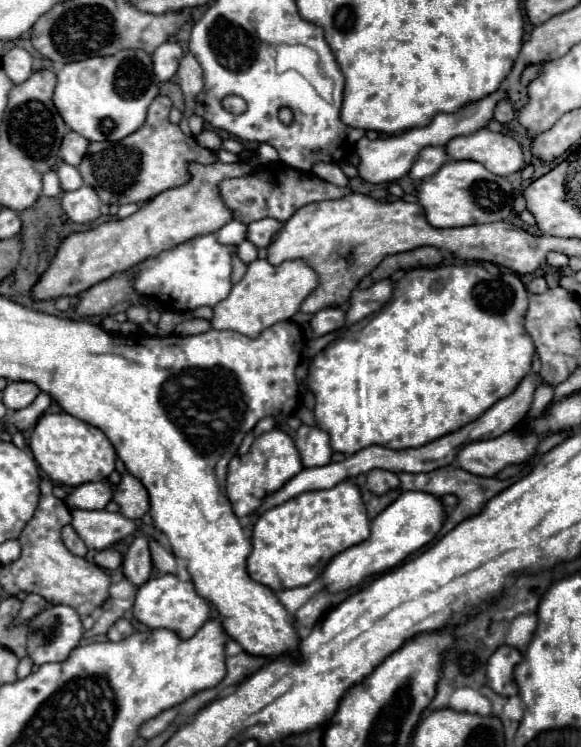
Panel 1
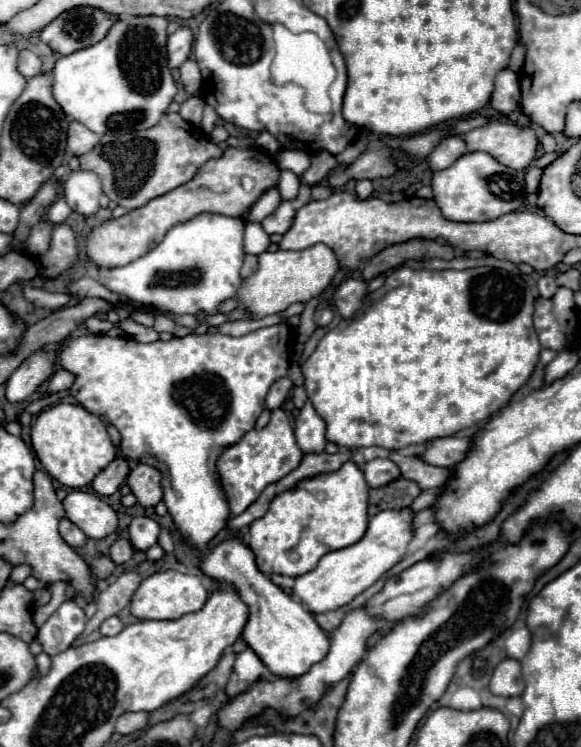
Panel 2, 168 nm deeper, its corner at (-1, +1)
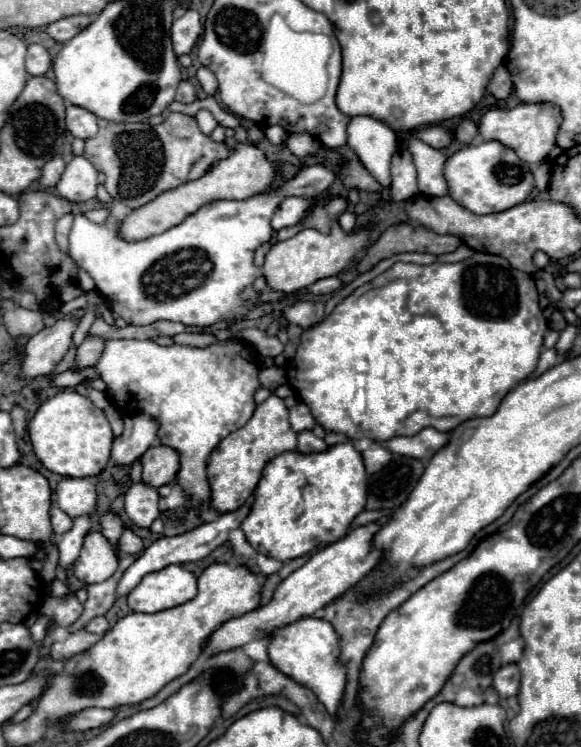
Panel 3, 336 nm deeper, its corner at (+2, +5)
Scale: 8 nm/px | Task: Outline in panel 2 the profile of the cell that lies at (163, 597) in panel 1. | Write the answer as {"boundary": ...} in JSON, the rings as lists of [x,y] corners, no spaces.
{"boundary":[[[175,569],[159,571],[141,581],[141,585],[137,587],[131,599],[131,613],[137,619],[179,619],[185,613],[199,611],[207,601],[207,595],[209,595],[207,589],[195,575],[179,573]]]}

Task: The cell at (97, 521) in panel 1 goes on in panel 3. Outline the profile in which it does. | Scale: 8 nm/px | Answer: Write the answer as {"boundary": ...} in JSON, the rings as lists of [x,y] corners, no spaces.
{"boundary":[[[62,479],[56,487],[56,503],[70,517],[94,515],[98,507],[96,487],[90,479]]]}

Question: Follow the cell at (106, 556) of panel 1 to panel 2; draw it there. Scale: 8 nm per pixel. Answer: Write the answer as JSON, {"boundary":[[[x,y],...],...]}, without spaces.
{"boundary":[[[117,539],[117,541],[111,545],[109,557],[111,557],[117,565],[121,565],[121,563],[129,561],[129,559],[133,557],[133,553],[135,553],[135,549],[133,549],[133,545],[131,545],[129,539]]]}

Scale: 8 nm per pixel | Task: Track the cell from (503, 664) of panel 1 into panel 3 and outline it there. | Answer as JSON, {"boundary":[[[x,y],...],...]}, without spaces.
{"boundary":[[[514,663],[502,665],[494,673],[494,689],[500,697],[512,697],[520,689],[520,669]]]}

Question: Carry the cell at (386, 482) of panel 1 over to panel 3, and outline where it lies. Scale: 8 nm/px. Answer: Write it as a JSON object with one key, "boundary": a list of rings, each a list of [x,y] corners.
{"boundary":[[[372,443],[372,445],[362,453],[362,457],[364,457],[366,471],[368,471],[370,475],[374,475],[374,473],[382,471],[382,469],[390,463],[392,453],[390,453],[388,449],[384,449],[380,443]]]}

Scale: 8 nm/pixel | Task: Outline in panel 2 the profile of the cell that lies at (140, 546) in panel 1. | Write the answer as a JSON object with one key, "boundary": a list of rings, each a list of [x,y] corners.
{"boundary":[[[135,515],[129,523],[129,539],[139,551],[147,551],[151,545],[155,545],[159,531],[159,523],[147,515]]]}

